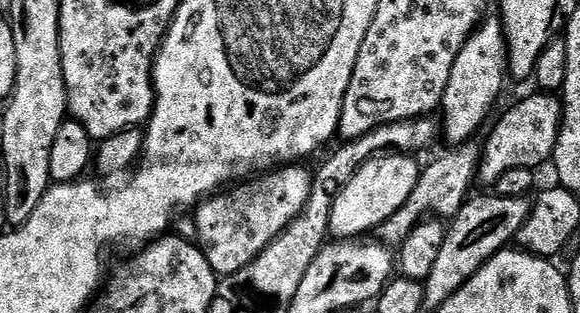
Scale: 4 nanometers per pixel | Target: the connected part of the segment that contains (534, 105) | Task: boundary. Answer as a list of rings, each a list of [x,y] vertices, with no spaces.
[[[536,93],[521,99],[510,111],[501,115],[497,124],[488,128],[489,136],[483,139],[481,149],[480,182],[495,185],[507,169],[523,169],[524,167],[540,168],[540,163],[548,164],[553,157],[557,144],[557,134],[561,128],[562,102],[556,94]]]

